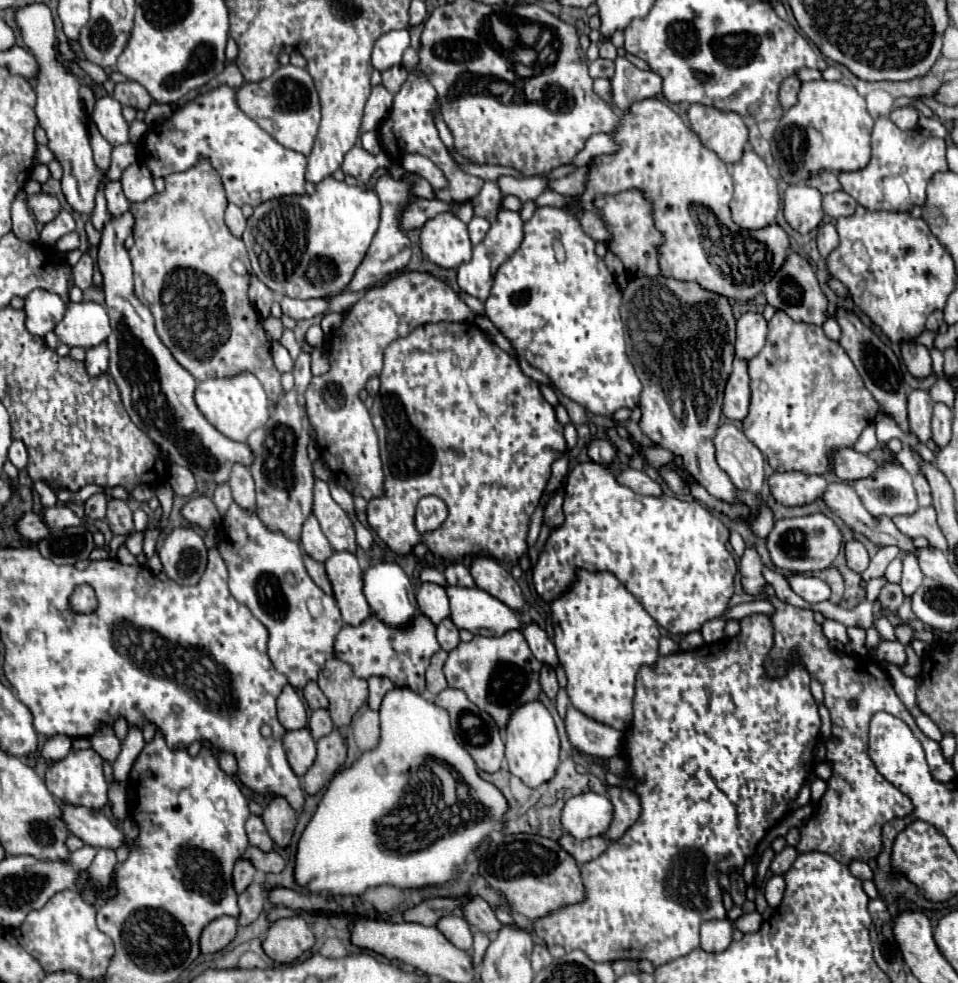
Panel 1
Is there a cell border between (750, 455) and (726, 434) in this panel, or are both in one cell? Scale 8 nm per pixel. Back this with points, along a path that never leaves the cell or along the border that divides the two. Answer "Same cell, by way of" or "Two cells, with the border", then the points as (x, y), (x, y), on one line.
Same cell, by way of (738, 441)

